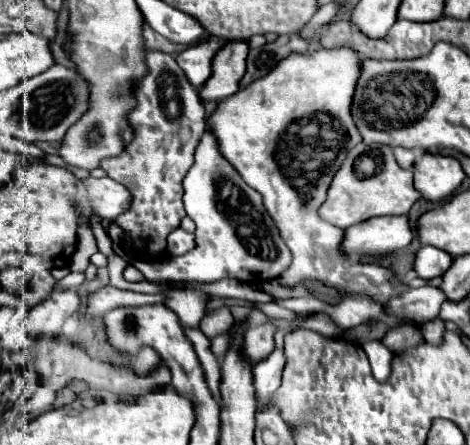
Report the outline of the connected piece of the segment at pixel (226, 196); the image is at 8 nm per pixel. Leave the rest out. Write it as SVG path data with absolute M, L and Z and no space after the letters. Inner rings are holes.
M209 129L205 131L199 147L195 149L195 163L193 163L191 171L187 173L187 179L183 179L183 187L185 187L185 195L183 195L185 211L197 225L197 229L195 229L197 247L181 257L165 257L165 259L157 259L157 261L133 261L131 265L135 265L147 281L169 287L167 291L163 291L163 295L167 297L165 305L169 309L173 309L175 315L179 315L179 321L183 327L199 327L199 323L205 315L207 303L211 301L211 295L193 287L195 283L215 283L225 277L231 277L231 279L237 279L243 283L277 279L291 265L291 253L289 253L287 245L281 241L281 235L279 235L273 219L265 211L261 195L255 189L247 187L247 183L241 179L241 175L235 171L235 167L231 167L231 163L227 163L227 159L223 159L223 155L219 155L219 143Z

